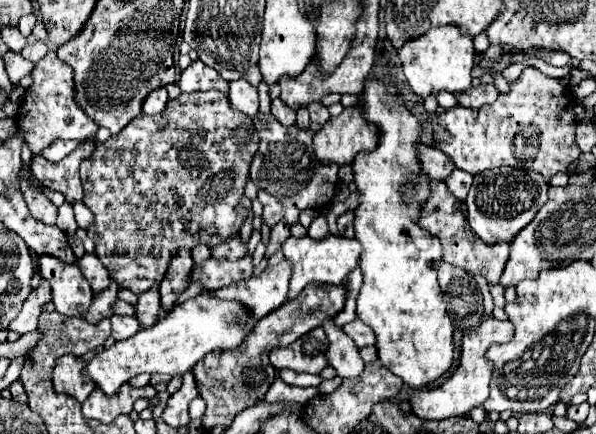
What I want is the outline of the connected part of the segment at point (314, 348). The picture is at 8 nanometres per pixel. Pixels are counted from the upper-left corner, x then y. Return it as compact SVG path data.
M321 327L309 331L287 347L277 347L269 355L277 371L291 369L295 373L321 373L327 367L325 349L329 341Z

